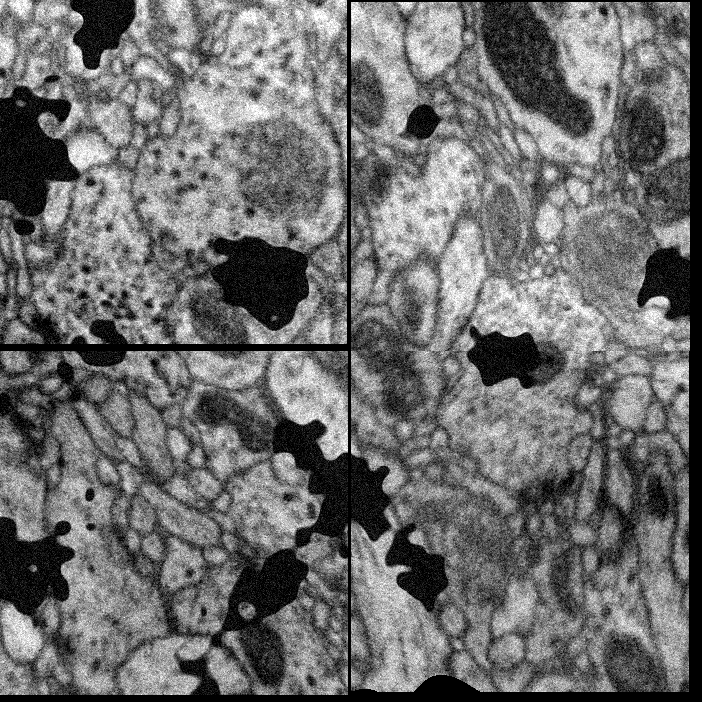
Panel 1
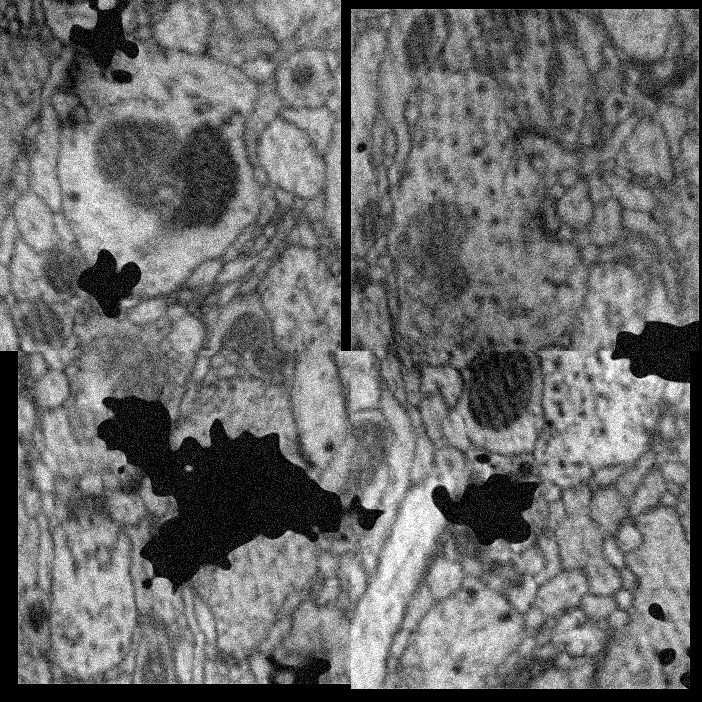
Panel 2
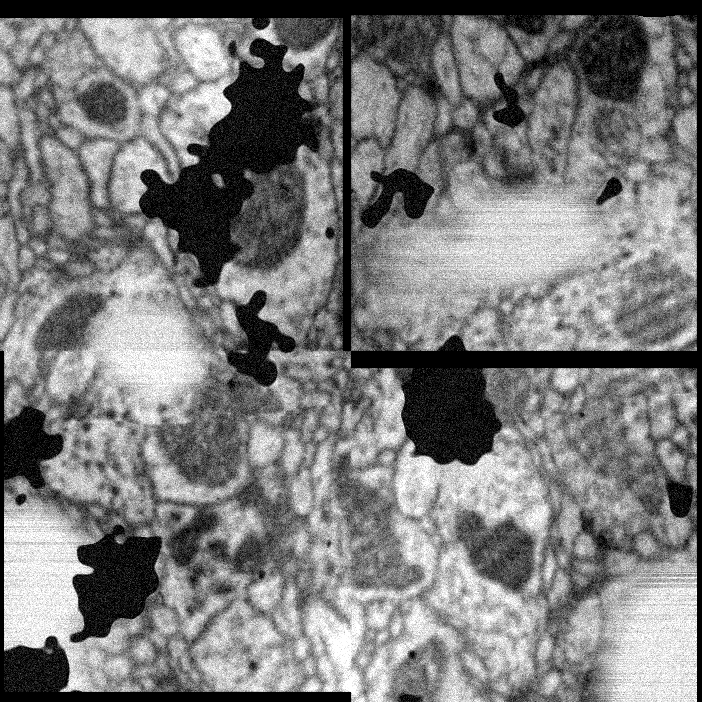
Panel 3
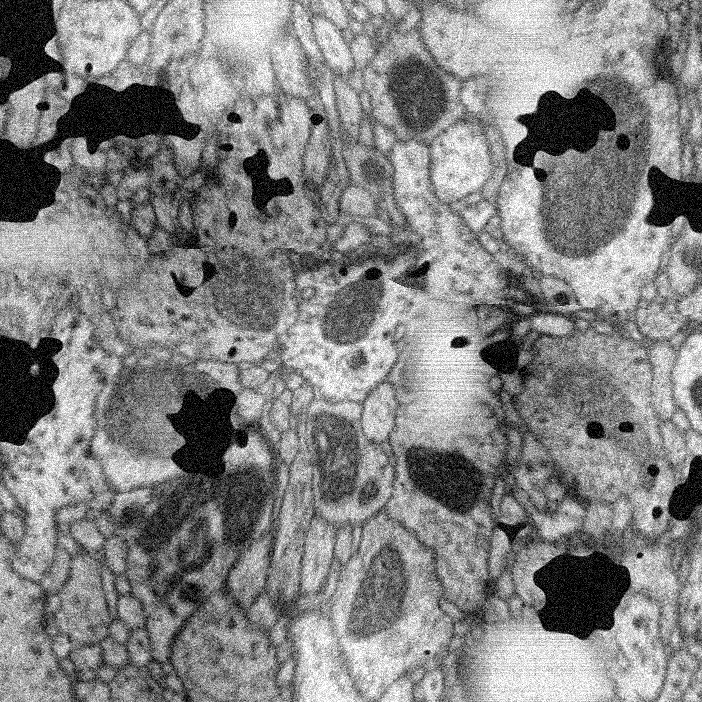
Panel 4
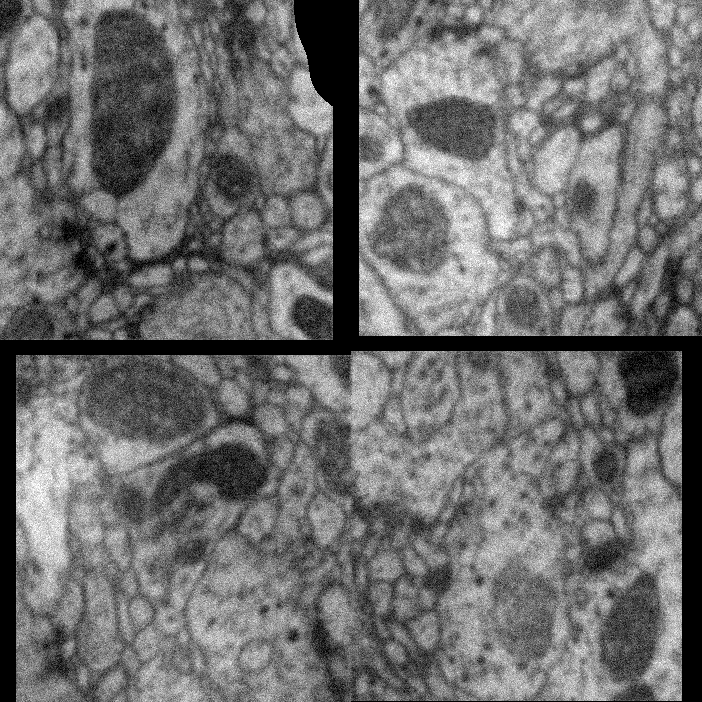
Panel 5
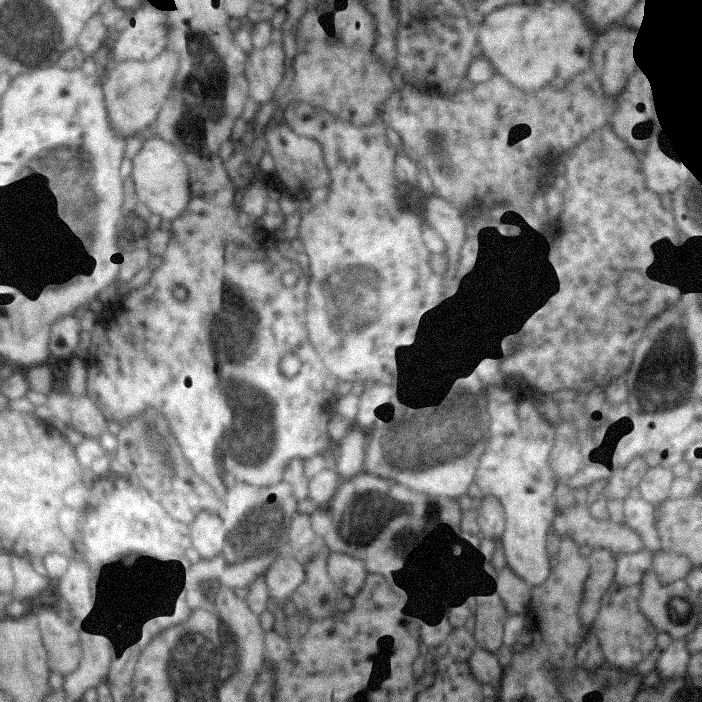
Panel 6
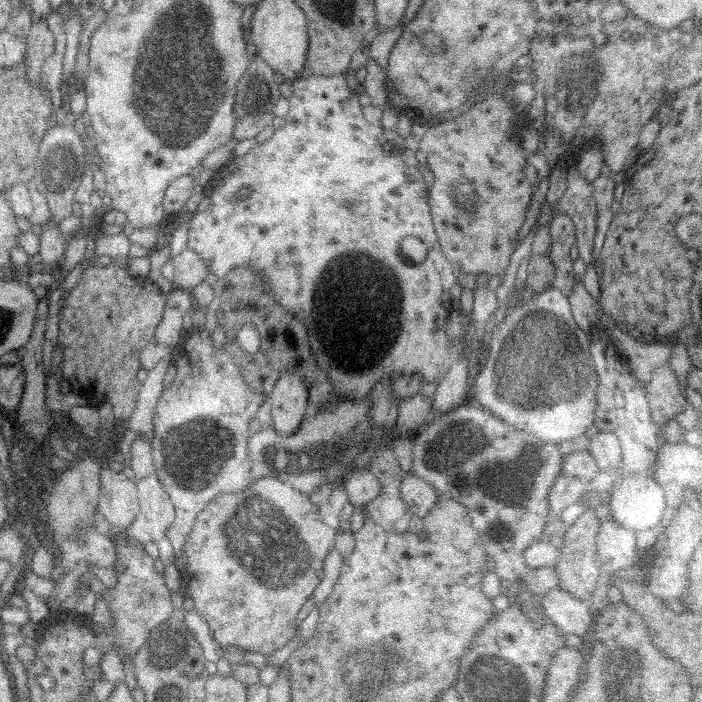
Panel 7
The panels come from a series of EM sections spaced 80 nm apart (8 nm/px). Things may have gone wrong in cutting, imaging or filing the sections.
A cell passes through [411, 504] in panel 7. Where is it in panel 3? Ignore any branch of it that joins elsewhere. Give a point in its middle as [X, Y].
[263, 593]

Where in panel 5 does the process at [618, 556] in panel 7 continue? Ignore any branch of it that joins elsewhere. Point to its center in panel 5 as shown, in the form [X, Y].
[69, 613]

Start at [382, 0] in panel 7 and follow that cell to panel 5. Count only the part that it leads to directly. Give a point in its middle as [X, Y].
[578, 366]

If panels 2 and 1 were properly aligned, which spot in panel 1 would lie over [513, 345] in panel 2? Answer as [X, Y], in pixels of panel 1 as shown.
[207, 248]

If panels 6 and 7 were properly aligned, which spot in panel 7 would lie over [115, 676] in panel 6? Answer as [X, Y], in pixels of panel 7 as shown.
[176, 536]

